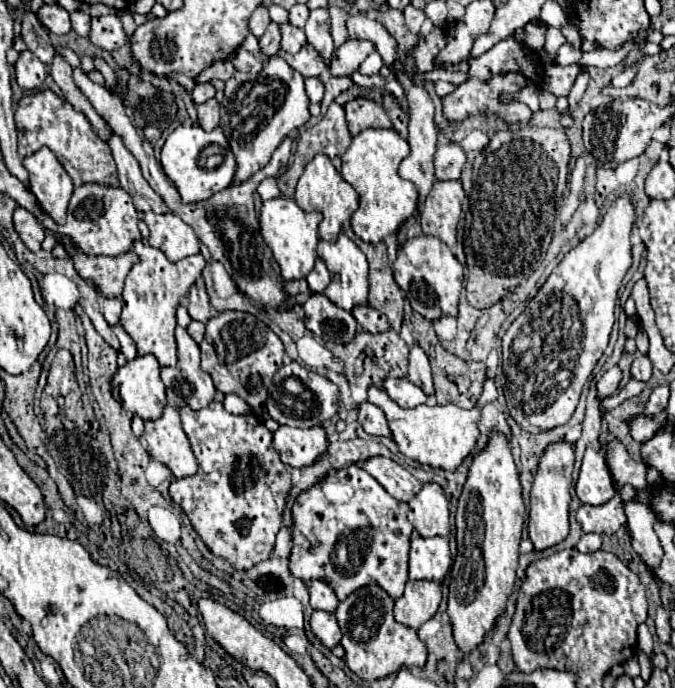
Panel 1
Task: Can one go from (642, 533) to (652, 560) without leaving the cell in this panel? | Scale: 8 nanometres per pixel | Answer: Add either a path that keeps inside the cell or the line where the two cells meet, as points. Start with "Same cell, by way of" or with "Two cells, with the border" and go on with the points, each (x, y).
Same cell, by way of (648, 547)

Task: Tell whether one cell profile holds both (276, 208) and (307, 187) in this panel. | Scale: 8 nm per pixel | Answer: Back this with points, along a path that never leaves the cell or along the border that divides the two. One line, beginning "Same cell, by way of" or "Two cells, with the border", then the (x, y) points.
Two cells, with the border (293, 198), (302, 210), (306, 212), (318, 211), (323, 214), (323, 220), (318, 228), (321, 239)

